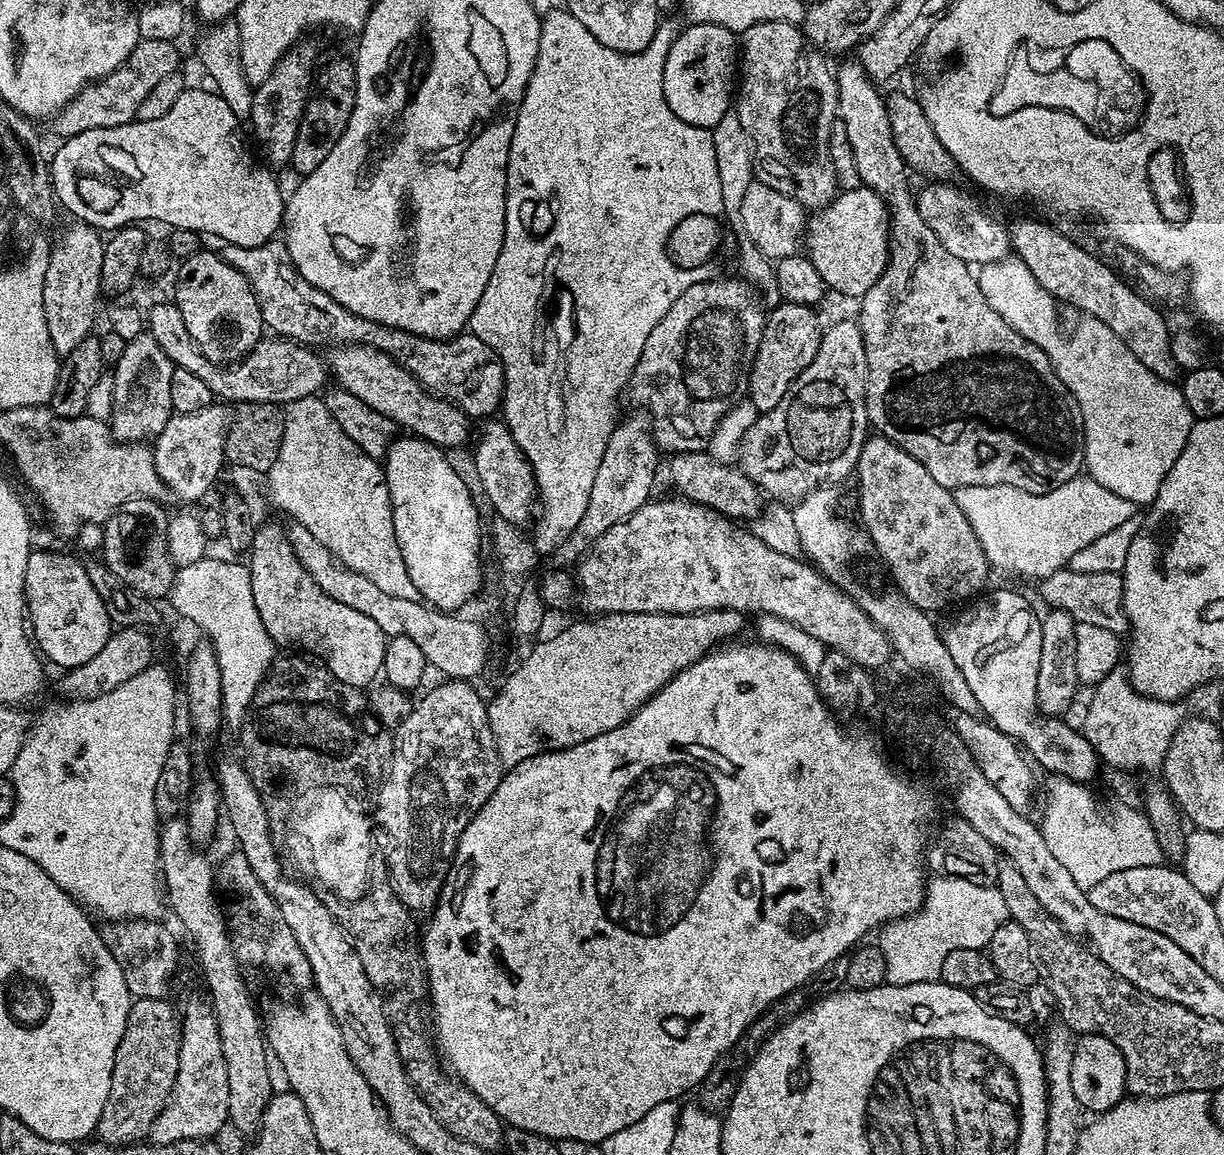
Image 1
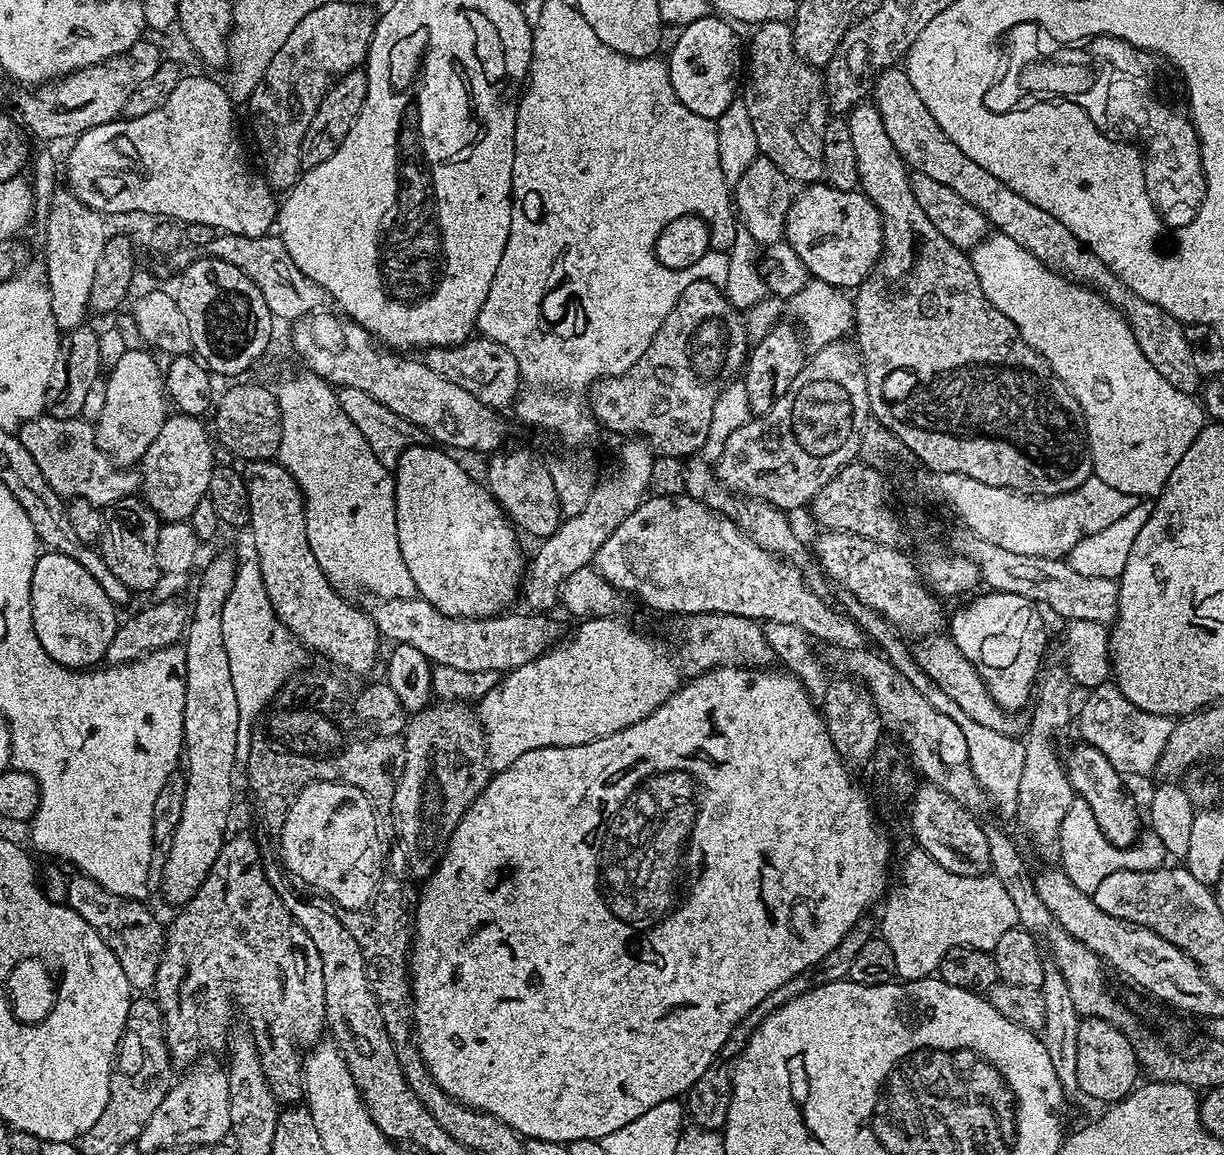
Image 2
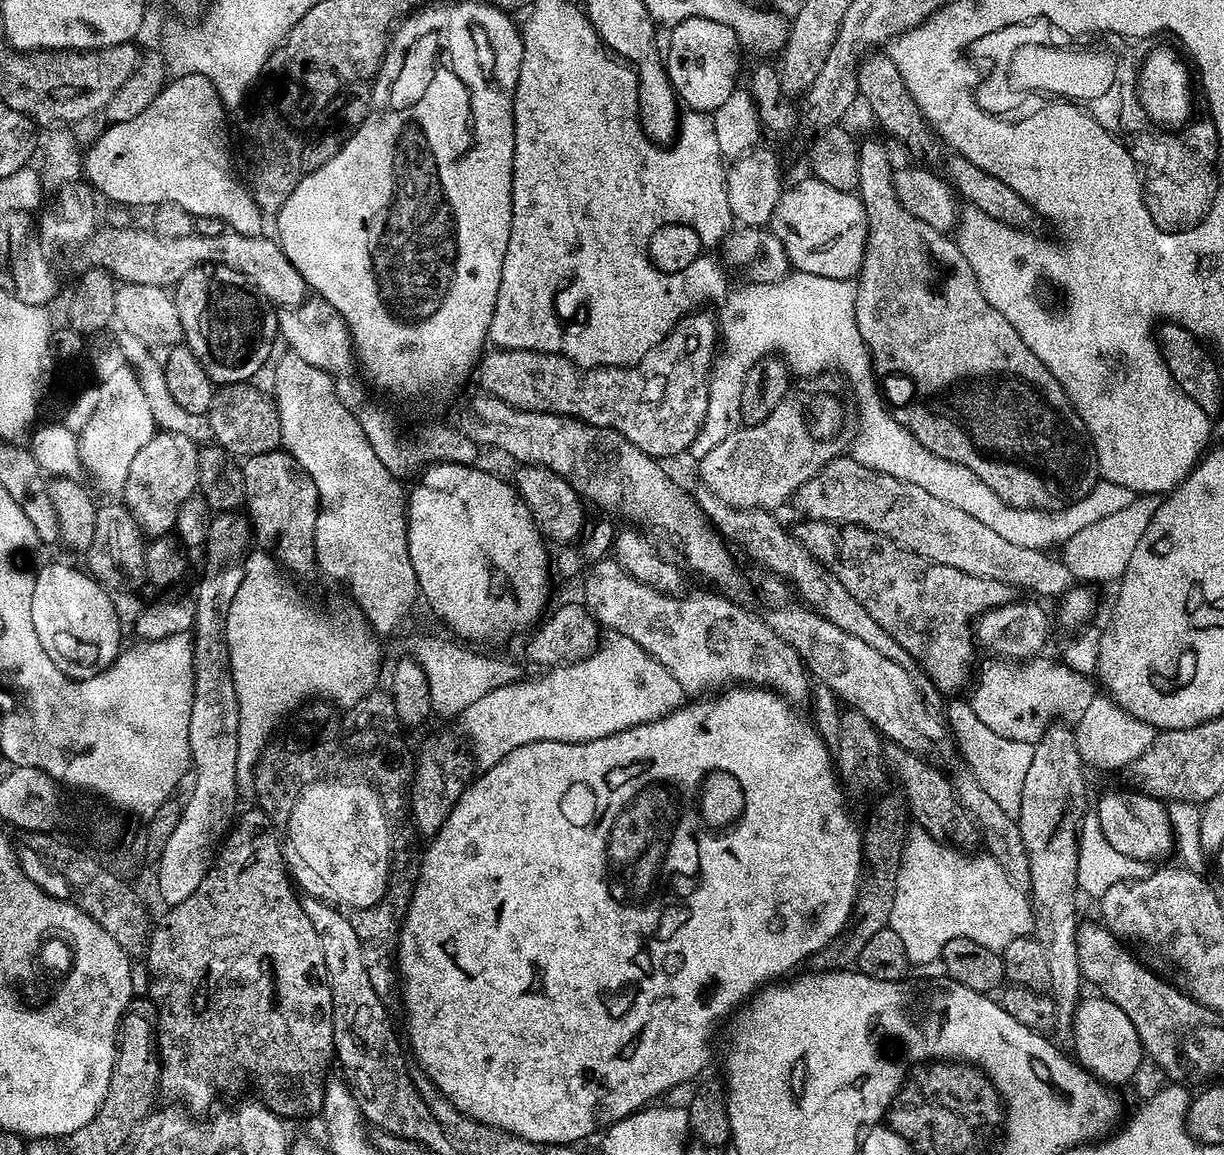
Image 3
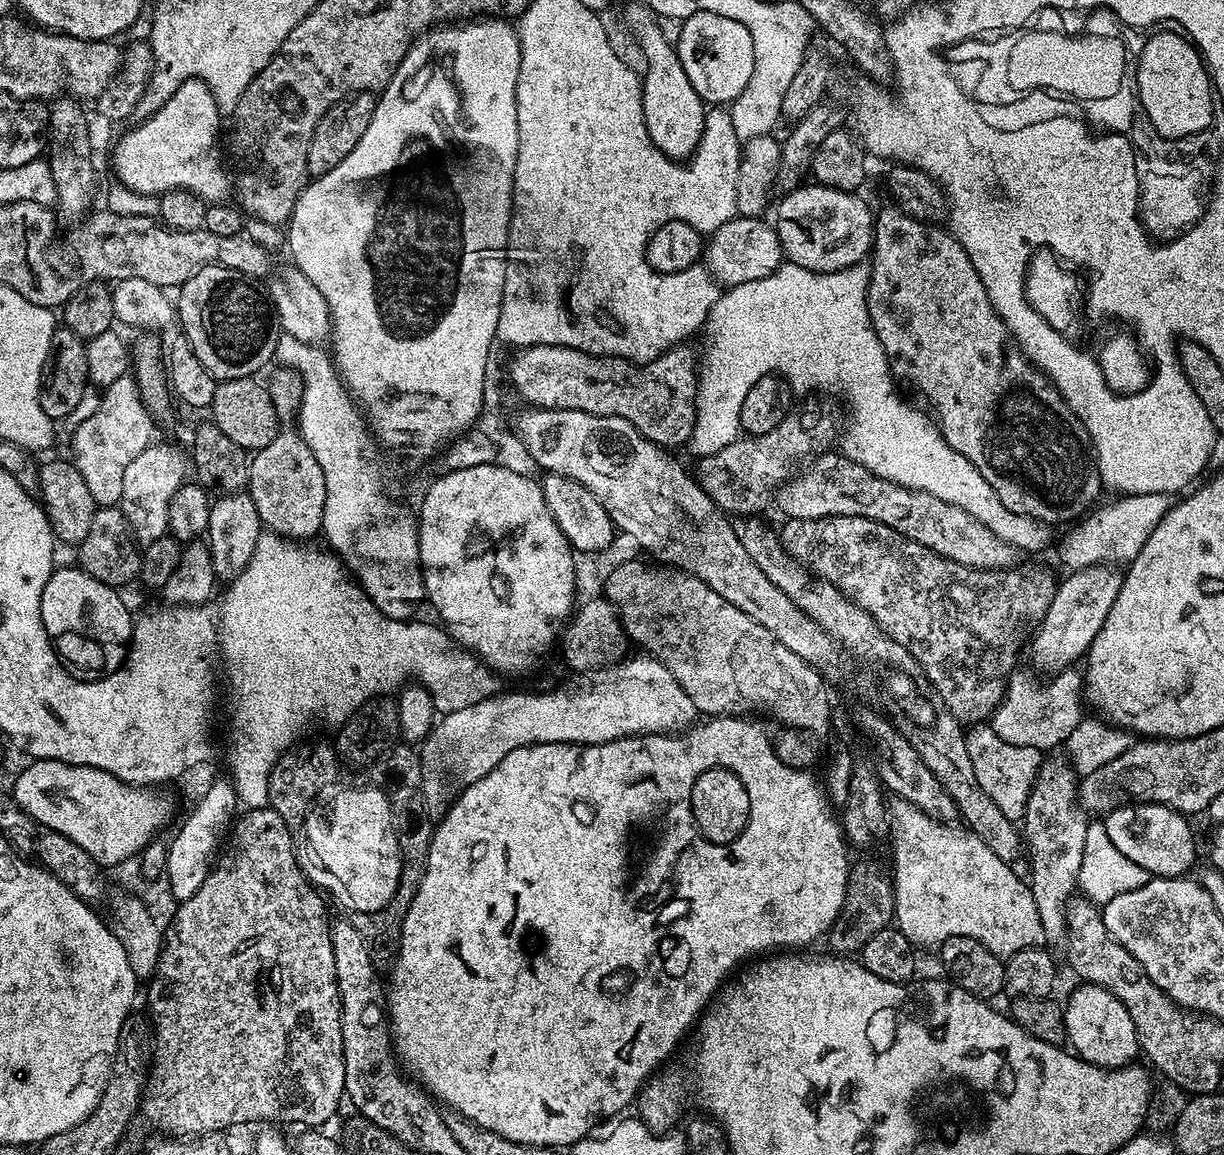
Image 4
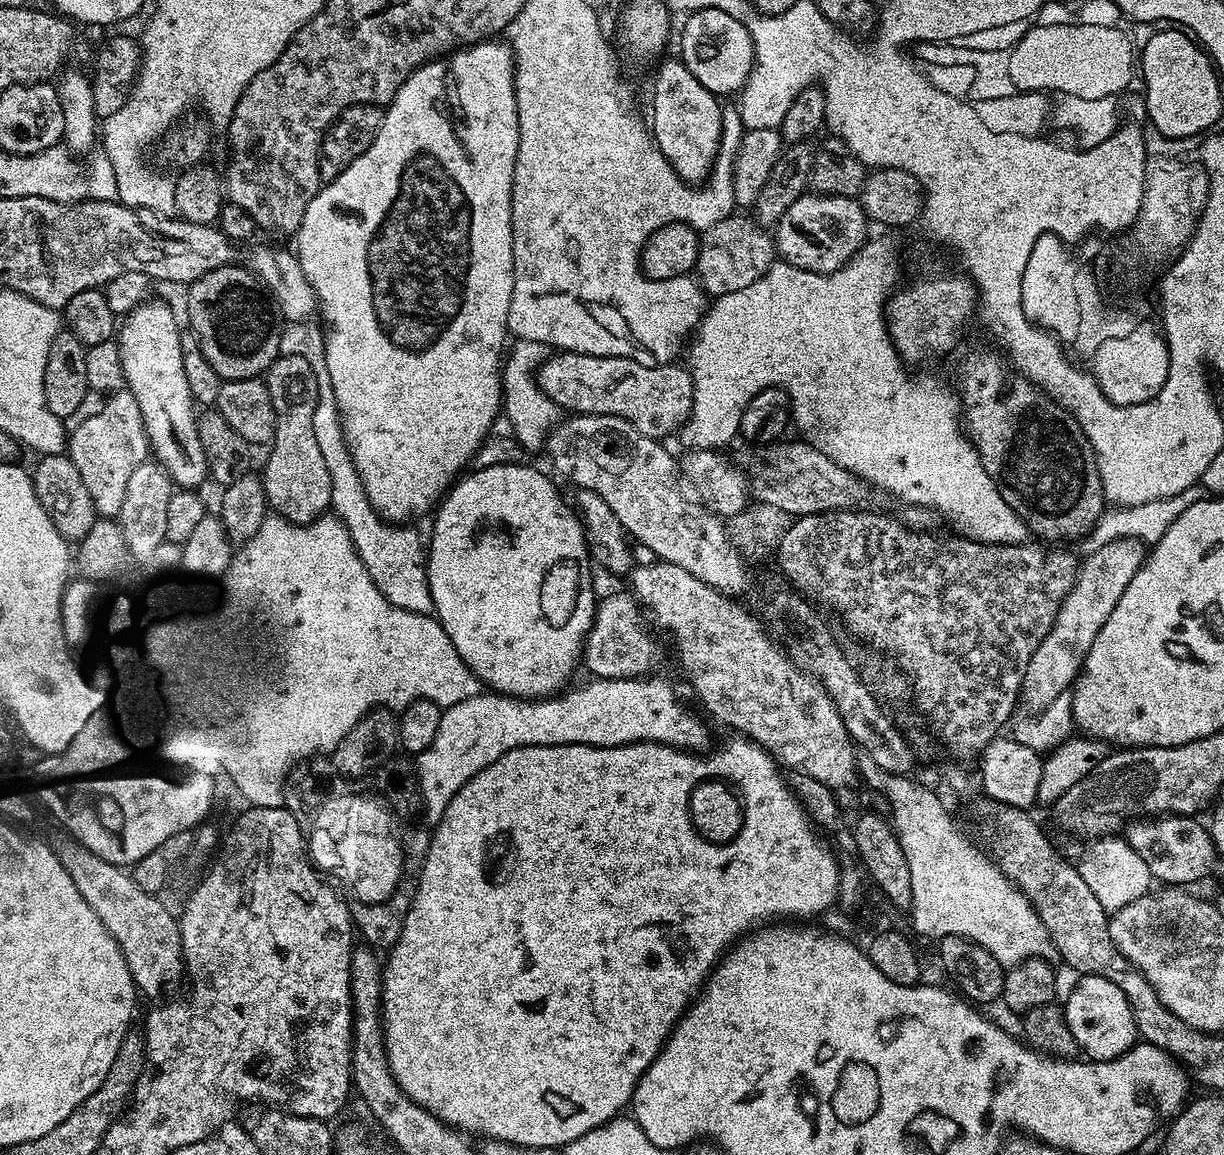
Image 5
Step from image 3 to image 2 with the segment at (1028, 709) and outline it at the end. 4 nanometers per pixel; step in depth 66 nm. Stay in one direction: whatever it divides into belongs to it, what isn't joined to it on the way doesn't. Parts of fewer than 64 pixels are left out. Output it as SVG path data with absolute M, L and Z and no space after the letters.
M936 634L923 641L924 648L916 648L914 655L917 665L938 685L942 692L951 700L958 702L960 709L969 718L974 718L981 726L992 730L1011 733L1013 717L1005 712L989 694L984 679L980 677L976 668L960 653L958 646L947 635Z

